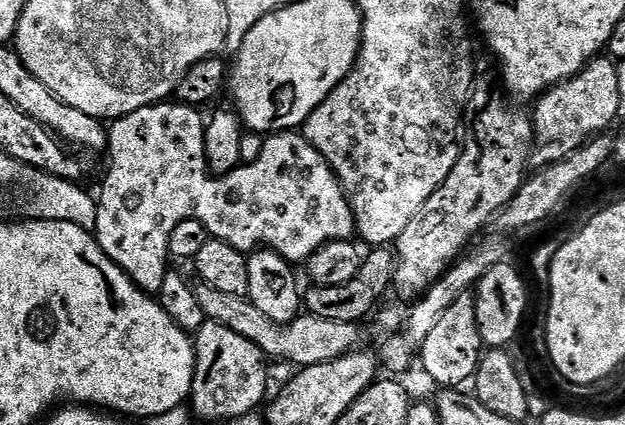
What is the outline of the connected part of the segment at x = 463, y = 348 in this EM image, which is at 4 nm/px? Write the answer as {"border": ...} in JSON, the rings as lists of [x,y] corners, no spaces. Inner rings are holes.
{"border":[[[472,295],[459,298],[454,302],[443,318],[427,334],[427,338],[419,346],[419,364],[425,367],[425,372],[438,384],[441,390],[457,390],[474,379],[477,368],[481,364],[483,345],[479,334],[477,321],[477,302]]]}

